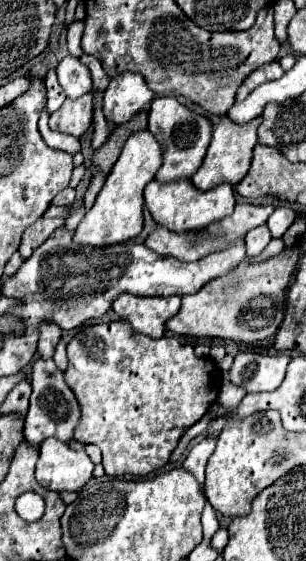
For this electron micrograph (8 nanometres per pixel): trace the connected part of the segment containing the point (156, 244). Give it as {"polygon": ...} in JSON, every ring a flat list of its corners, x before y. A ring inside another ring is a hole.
{"polygon":[[237,203,233,215,229,215,229,217,217,221,217,223,211,223,209,227,205,227,205,229,201,229,201,231,173,233,173,231,169,231,169,229,165,229,165,227,157,227,157,229,153,229,153,231,149,233,145,245,147,245,151,251,159,253,161,257,171,255,171,257,175,257,175,259,179,259,179,261,197,261,197,259,201,259,201,257,205,257,205,255,209,255,209,253,223,251,225,247,229,247,229,243,235,243,237,239,245,237,253,227,267,223,267,219,269,219,269,215,273,213,273,209,275,209,275,205]]}

